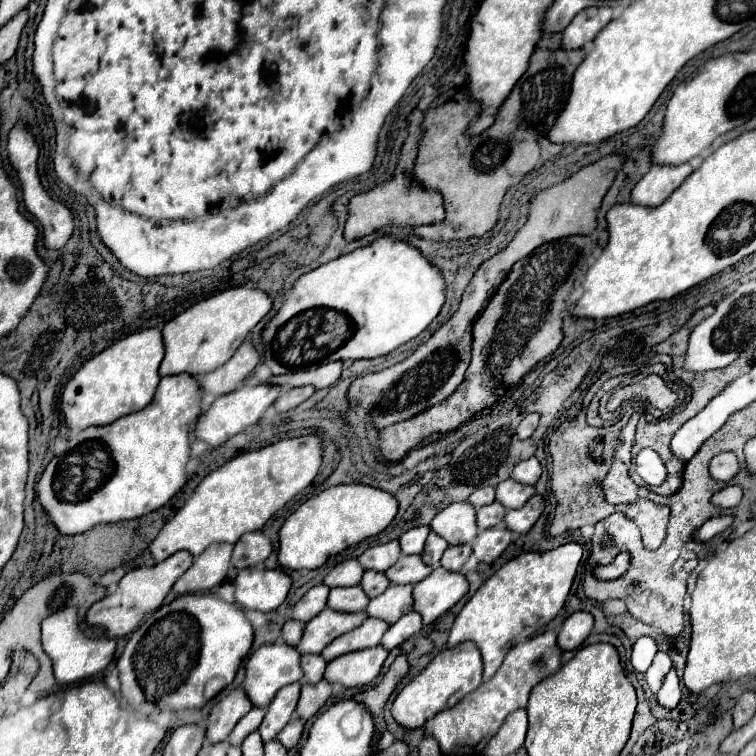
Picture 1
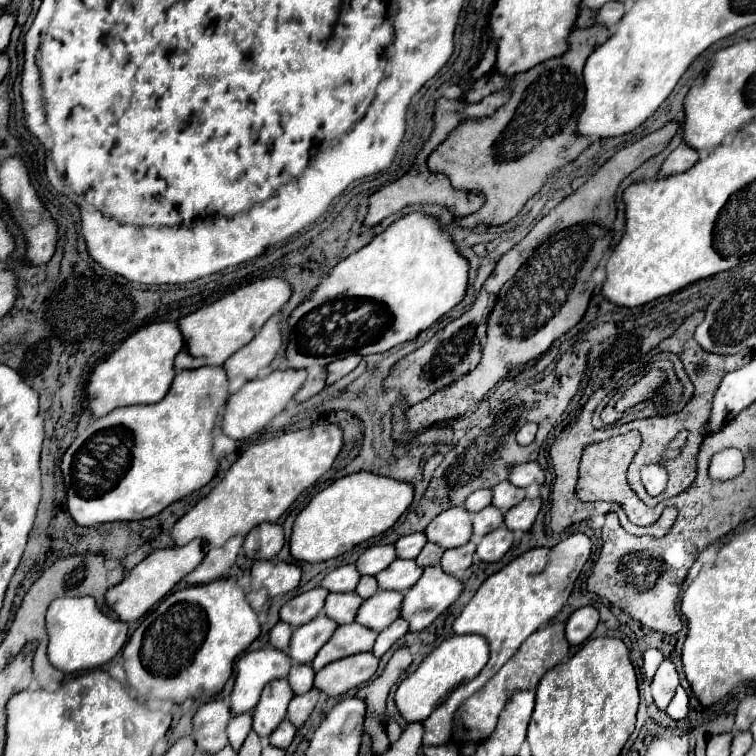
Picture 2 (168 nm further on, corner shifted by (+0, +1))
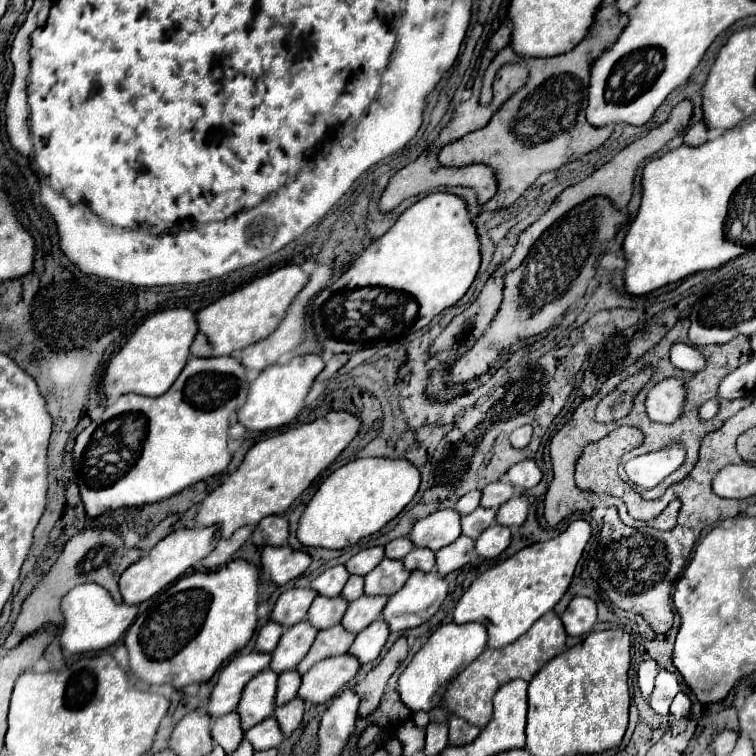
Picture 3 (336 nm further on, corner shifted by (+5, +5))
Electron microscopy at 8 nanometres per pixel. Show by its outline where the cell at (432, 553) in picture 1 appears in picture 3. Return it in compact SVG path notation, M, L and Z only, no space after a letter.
M414 547L404 559L404 567L410 571L432 571L436 567L436 555L426 547Z

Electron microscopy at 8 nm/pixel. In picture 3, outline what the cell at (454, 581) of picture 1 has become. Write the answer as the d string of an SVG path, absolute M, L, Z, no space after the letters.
M414 571L400 591L396 591L382 611L390 631L406 631L426 623L444 603L448 581L436 571Z

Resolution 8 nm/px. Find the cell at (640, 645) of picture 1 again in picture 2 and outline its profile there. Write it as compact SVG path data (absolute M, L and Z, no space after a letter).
M659 649L645 651L645 655L643 655L643 671L645 671L645 679L647 681L653 679L653 675L657 671L657 667L661 665L661 661L663 661L663 655L659 653Z

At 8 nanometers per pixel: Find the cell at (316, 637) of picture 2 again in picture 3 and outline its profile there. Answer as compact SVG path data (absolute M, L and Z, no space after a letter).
M302 621L298 625L286 629L276 647L276 653L272 653L270 669L276 673L294 669L310 651L316 635L318 635L318 629L312 627L312 623L308 623L308 621Z

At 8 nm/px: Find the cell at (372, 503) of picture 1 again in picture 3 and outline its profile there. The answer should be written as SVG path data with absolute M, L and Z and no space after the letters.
M356 459L336 469L306 505L296 537L304 547L344 549L380 531L416 495L420 473L404 459Z

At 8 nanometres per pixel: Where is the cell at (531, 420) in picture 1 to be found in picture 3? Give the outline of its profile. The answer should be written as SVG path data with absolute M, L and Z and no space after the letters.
M522 425L520 429L512 431L512 435L510 435L510 443L512 443L514 447L522 449L522 447L526 447L526 445L530 443L530 437L532 437L532 427Z

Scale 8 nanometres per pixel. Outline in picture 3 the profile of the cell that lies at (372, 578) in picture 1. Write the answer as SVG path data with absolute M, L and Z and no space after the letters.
M352 575L346 583L346 587L342 589L342 597L348 599L348 601L354 601L358 597L364 595L364 577L360 575Z

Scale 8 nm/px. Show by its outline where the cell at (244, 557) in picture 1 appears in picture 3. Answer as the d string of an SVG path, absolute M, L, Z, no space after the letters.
M282 515L264 517L252 531L252 543L256 547L280 547L288 539L288 521Z

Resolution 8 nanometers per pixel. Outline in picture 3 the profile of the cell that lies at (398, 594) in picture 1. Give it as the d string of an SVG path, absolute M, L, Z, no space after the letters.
M362 595L356 601L350 601L348 611L342 619L342 625L352 631L352 633L360 633L364 627L368 627L370 623L374 623L380 615L382 609L386 607L388 597L384 595Z

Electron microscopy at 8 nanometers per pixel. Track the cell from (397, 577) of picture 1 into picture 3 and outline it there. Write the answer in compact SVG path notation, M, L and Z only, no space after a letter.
M382 559L382 563L372 569L364 579L364 591L368 595L394 595L410 577L410 571L404 567L402 561L396 559Z

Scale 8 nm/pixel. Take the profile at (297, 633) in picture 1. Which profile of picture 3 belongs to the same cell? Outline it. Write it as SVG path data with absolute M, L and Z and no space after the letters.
M268 621L260 631L258 631L258 637L256 637L256 649L258 651L264 651L264 653L272 653L280 641L280 635L282 635L282 625L274 623L274 621Z

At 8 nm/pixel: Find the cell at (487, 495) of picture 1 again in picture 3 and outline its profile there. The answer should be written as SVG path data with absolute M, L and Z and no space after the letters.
M470 491L470 493L466 493L458 503L456 503L456 511L460 513L460 515L468 515L468 513L472 513L478 505L480 505L480 495L482 495L482 491Z

